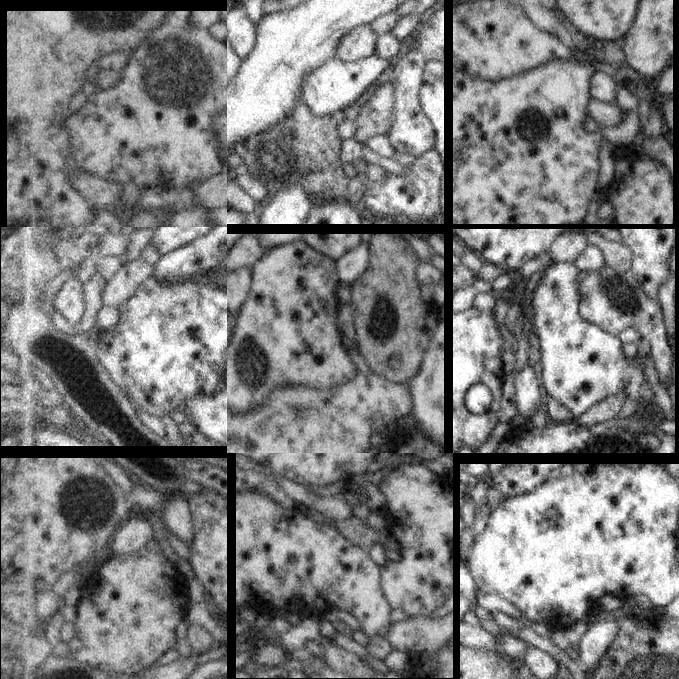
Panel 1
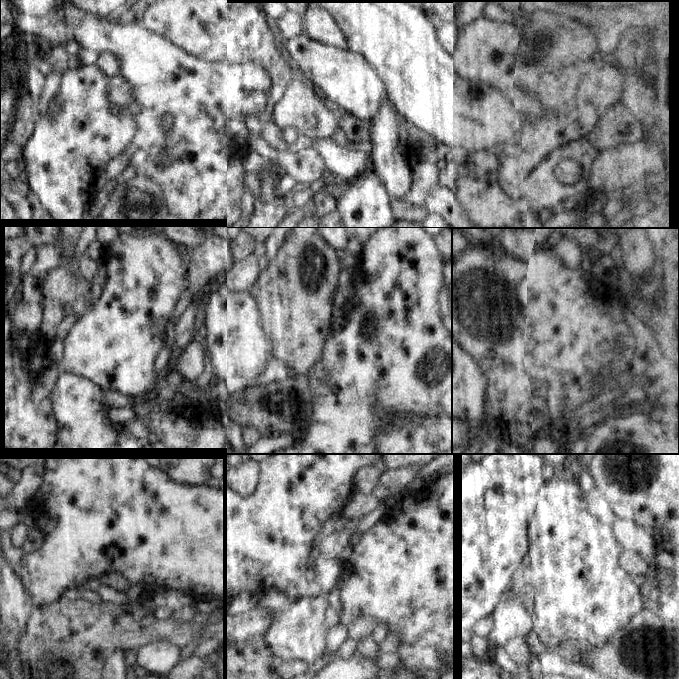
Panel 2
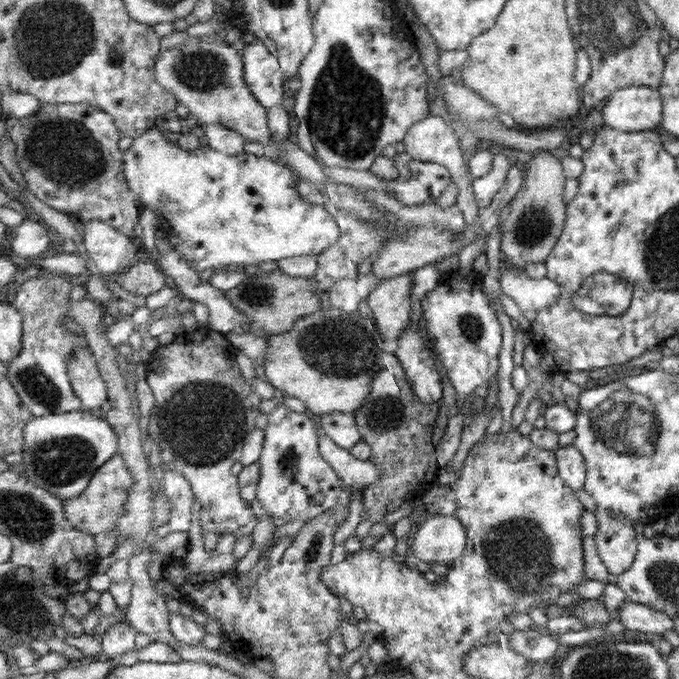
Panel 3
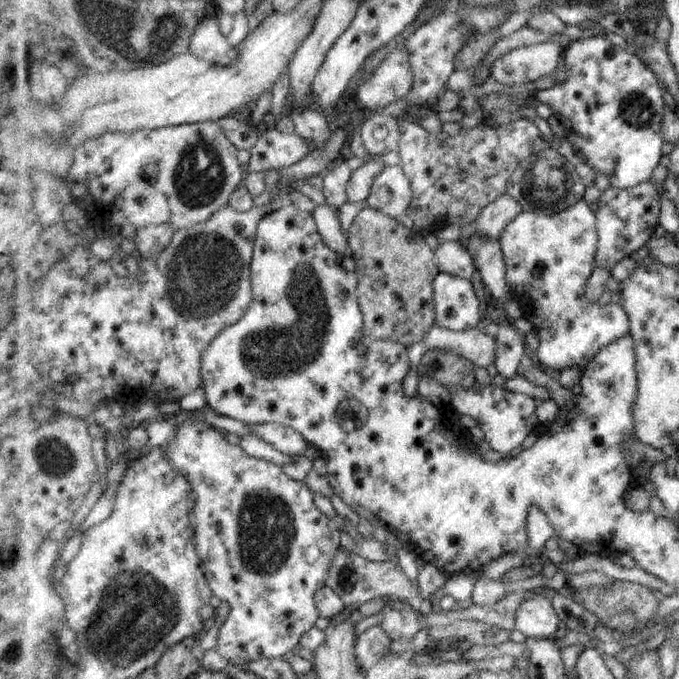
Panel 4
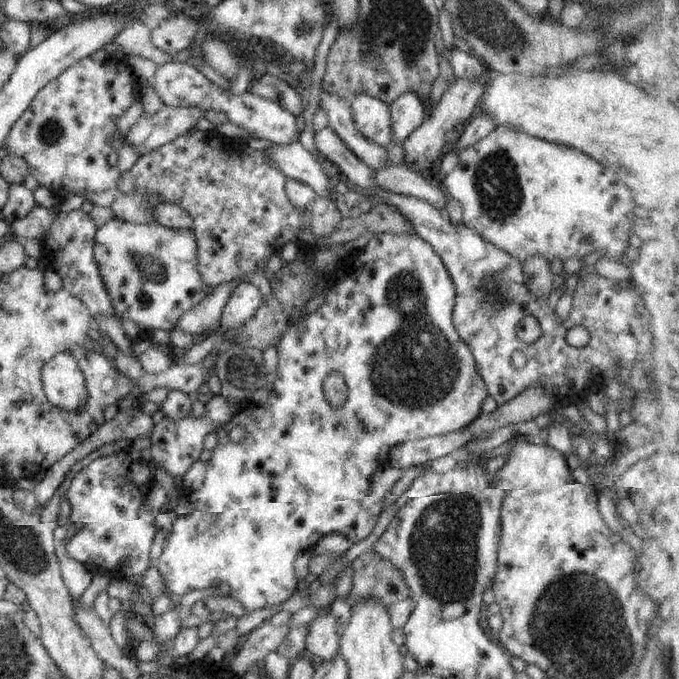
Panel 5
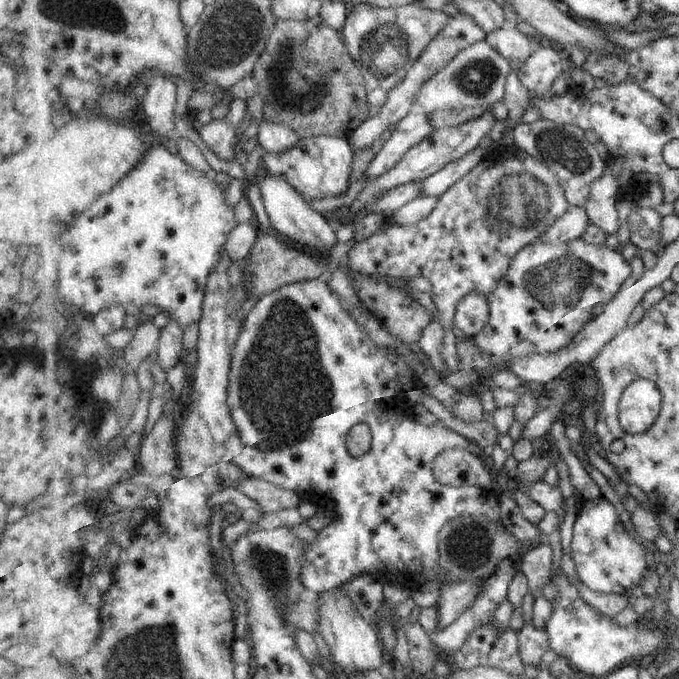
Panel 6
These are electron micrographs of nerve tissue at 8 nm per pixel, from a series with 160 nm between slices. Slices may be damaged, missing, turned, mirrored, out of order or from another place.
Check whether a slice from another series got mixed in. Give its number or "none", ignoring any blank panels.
3

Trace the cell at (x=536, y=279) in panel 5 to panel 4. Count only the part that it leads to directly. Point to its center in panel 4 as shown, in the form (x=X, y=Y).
(x=151, y=240)

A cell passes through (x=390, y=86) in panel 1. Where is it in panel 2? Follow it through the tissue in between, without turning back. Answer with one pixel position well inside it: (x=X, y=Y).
(x=299, y=108)

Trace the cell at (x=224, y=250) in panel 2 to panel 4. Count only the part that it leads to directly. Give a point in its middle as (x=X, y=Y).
(x=491, y=222)

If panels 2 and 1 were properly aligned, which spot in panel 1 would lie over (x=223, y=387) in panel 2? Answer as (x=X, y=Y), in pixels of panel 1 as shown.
(x=475, y=408)

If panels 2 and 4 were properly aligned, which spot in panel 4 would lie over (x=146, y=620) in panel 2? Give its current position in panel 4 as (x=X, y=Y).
(x=549, y=584)

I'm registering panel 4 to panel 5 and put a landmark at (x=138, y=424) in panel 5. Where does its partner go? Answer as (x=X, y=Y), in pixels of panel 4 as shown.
(x=550, y=404)

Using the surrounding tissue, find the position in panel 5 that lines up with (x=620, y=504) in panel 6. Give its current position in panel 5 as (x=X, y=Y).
(x=81, y=476)

